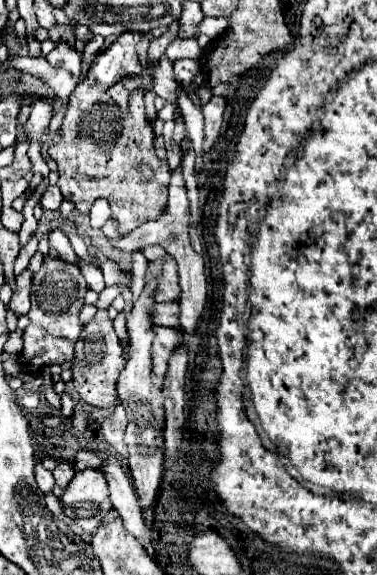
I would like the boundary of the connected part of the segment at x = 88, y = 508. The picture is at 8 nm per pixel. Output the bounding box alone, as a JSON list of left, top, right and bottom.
[59,470,111,534]

